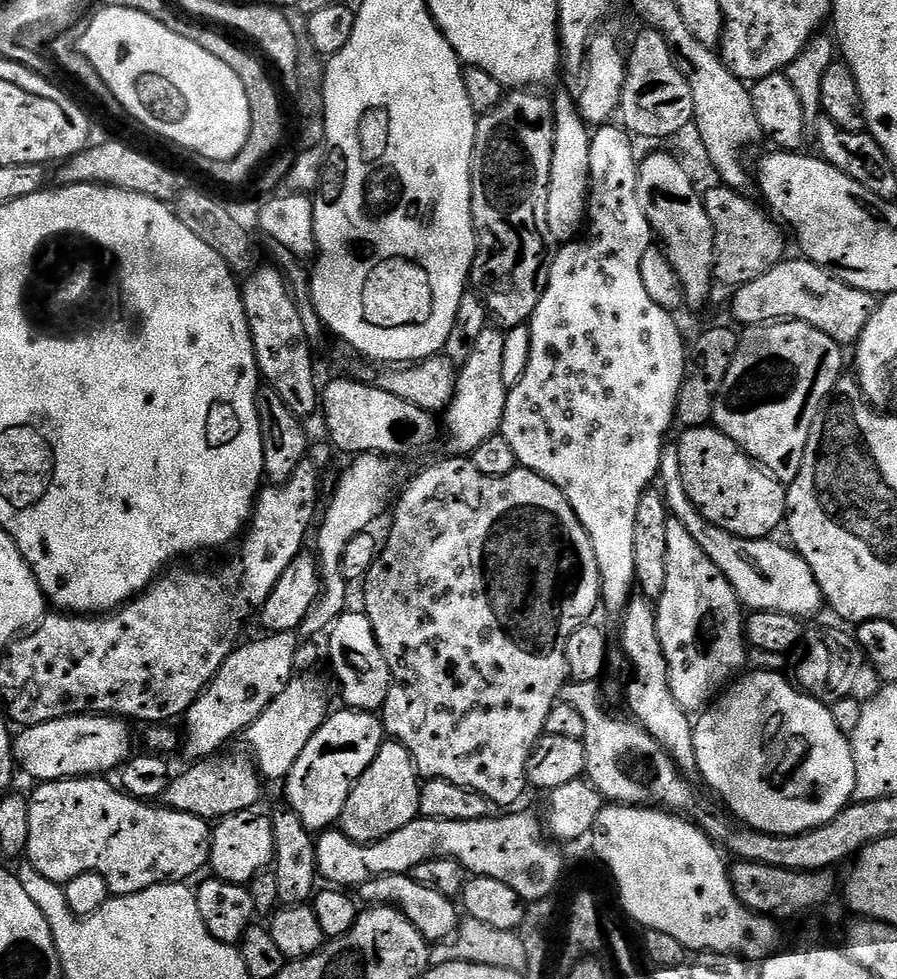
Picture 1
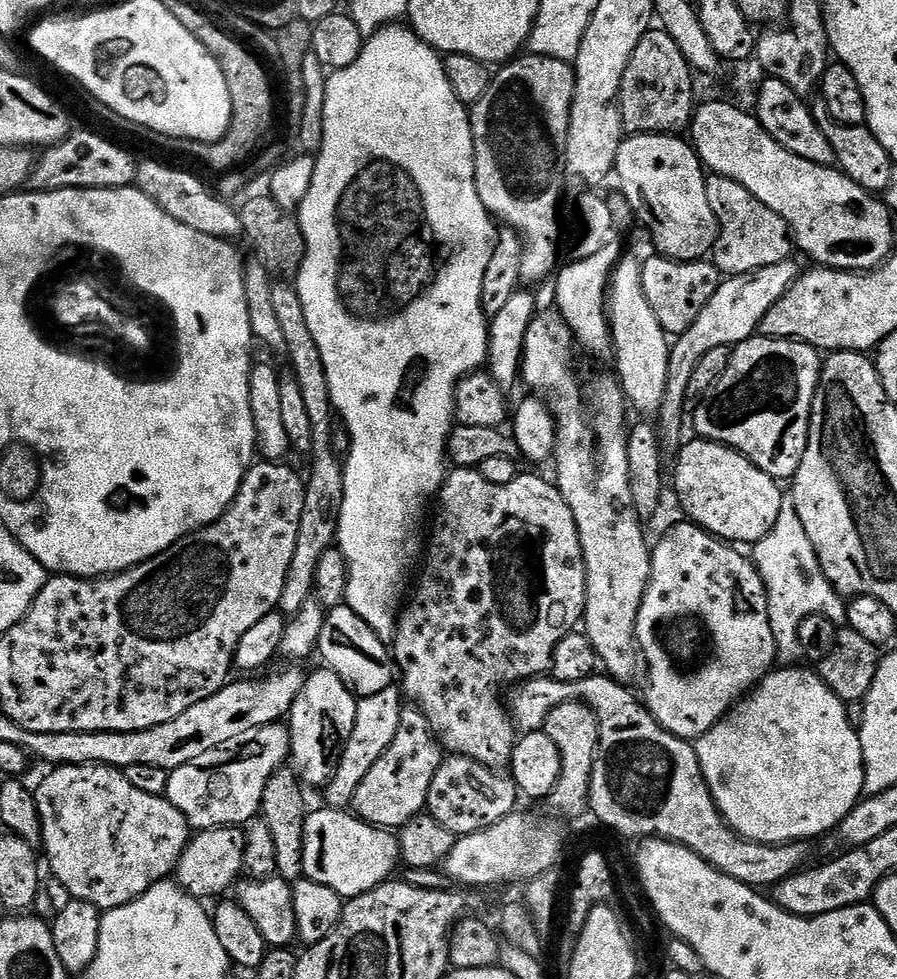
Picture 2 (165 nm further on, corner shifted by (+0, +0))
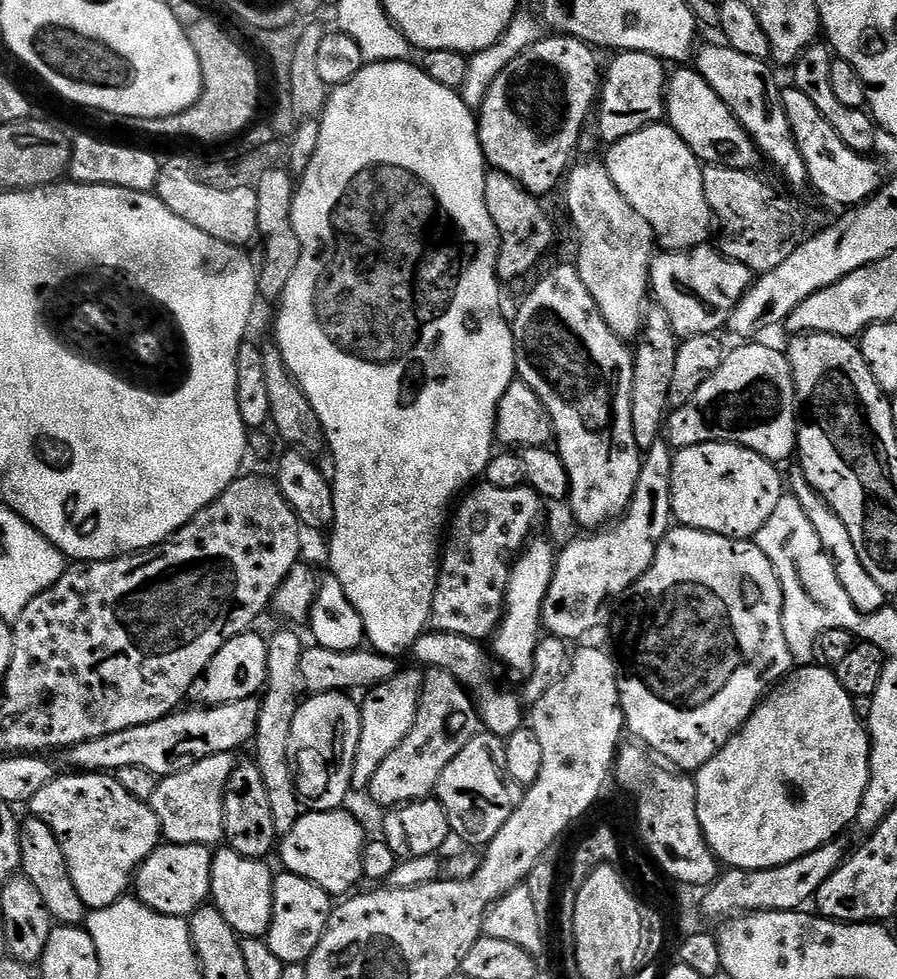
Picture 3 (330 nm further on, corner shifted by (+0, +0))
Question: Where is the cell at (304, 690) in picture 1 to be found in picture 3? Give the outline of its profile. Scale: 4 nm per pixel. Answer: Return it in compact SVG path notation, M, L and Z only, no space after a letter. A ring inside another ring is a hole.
M236 752L210 754L210 758L161 779L150 803L154 814L158 814L160 831L167 843L216 846L224 840L224 795L237 763Z

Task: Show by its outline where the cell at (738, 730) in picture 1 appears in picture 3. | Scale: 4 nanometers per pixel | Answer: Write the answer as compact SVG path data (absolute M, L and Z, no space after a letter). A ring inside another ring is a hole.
M800 666L788 673L779 684L775 685L764 697L763 701L752 711L748 721L733 734L730 742L706 762L694 774L696 781L696 813L698 822L704 831L704 837L712 852L721 865L728 868L745 868L746 870L762 870L782 866L786 862L794 862L794 858L802 858L802 854L810 854L810 850L818 850L826 842L837 839L847 824L851 825L856 819L858 810L862 806L862 798L866 794L868 775L870 774L870 750L872 741L868 739L868 729L865 721L854 714L852 705L853 697L849 696L847 690L838 682L835 671L828 666L820 668L808 668Z

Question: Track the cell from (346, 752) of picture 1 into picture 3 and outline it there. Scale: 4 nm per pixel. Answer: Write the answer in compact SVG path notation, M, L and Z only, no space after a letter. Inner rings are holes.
M401 670L386 682L367 693L360 704L360 737L358 750L354 754L354 774L352 775L352 792L363 793L370 786L378 766L386 762L393 750L402 746L402 738L410 734L420 709L420 694L424 690L424 672L407 672Z

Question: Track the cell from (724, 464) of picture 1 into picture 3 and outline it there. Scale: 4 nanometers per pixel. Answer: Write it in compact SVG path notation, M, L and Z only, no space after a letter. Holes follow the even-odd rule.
M695 444L689 448L679 449L672 457L672 515L685 528L697 528L714 534L733 536L735 540L755 537L756 532L762 530L762 526L766 526L766 518L770 518L770 514L774 514L774 506L778 506L780 499L786 495L785 481L784 484L780 481L780 472L776 468L779 467L773 461L759 456L757 452L744 448L741 444Z

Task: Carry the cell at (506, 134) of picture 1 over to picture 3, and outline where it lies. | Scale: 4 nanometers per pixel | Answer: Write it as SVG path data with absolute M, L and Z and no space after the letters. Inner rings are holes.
M548 34L494 78L478 109L480 145L489 169L514 178L537 198L557 191L602 87L602 64L595 55L592 45L578 38Z

